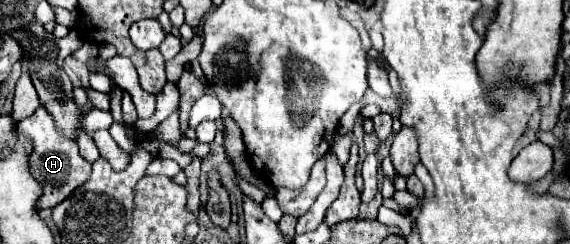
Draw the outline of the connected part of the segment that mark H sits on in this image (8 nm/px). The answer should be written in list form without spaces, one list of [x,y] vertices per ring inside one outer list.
[[[40,106],[30,118],[18,122],[16,126],[18,134],[24,134],[26,138],[32,140],[32,154],[30,154],[30,174],[40,182],[42,186],[42,196],[36,202],[36,208],[54,208],[56,204],[60,204],[64,198],[68,198],[72,194],[72,190],[76,190],[80,184],[84,184],[90,176],[90,162],[86,162],[80,154],[78,154],[78,146],[74,140],[64,138],[54,124],[52,114],[48,114],[48,110],[44,110],[44,106]]]

